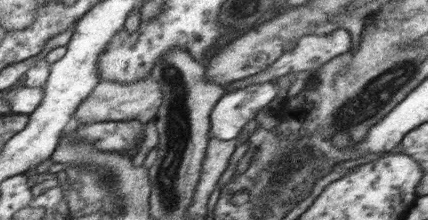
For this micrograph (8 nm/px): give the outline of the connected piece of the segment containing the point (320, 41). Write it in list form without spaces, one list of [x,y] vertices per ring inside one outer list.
[[[337,29],[328,35],[301,37],[295,47],[284,51],[271,65],[255,75],[231,82],[231,92],[251,84],[268,82],[272,77],[308,71],[317,71],[326,61],[335,62],[351,47],[351,37],[345,29]]]

